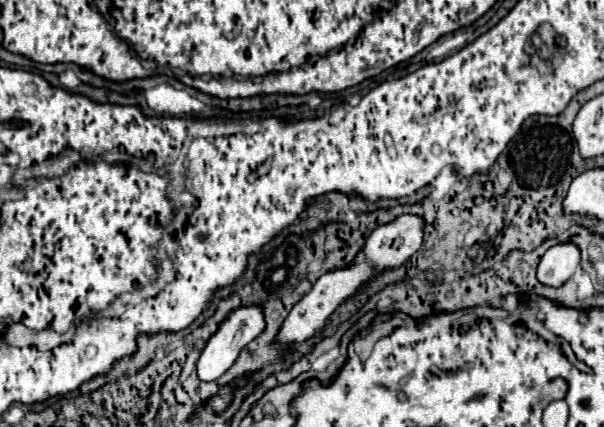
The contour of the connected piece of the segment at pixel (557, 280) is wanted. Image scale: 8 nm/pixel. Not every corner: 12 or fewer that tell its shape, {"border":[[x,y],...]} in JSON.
{"border":[[552,246],[538,282],[560,288],[580,266],[580,248]]}

